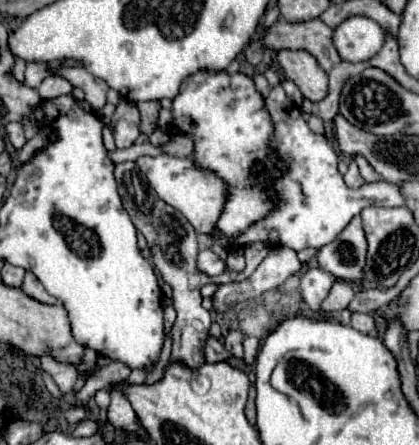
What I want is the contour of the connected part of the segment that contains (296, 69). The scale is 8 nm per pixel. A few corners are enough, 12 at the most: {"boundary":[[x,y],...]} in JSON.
{"boundary":[[280,49],[278,63],[312,103],[328,93],[328,75],[304,49]]}

